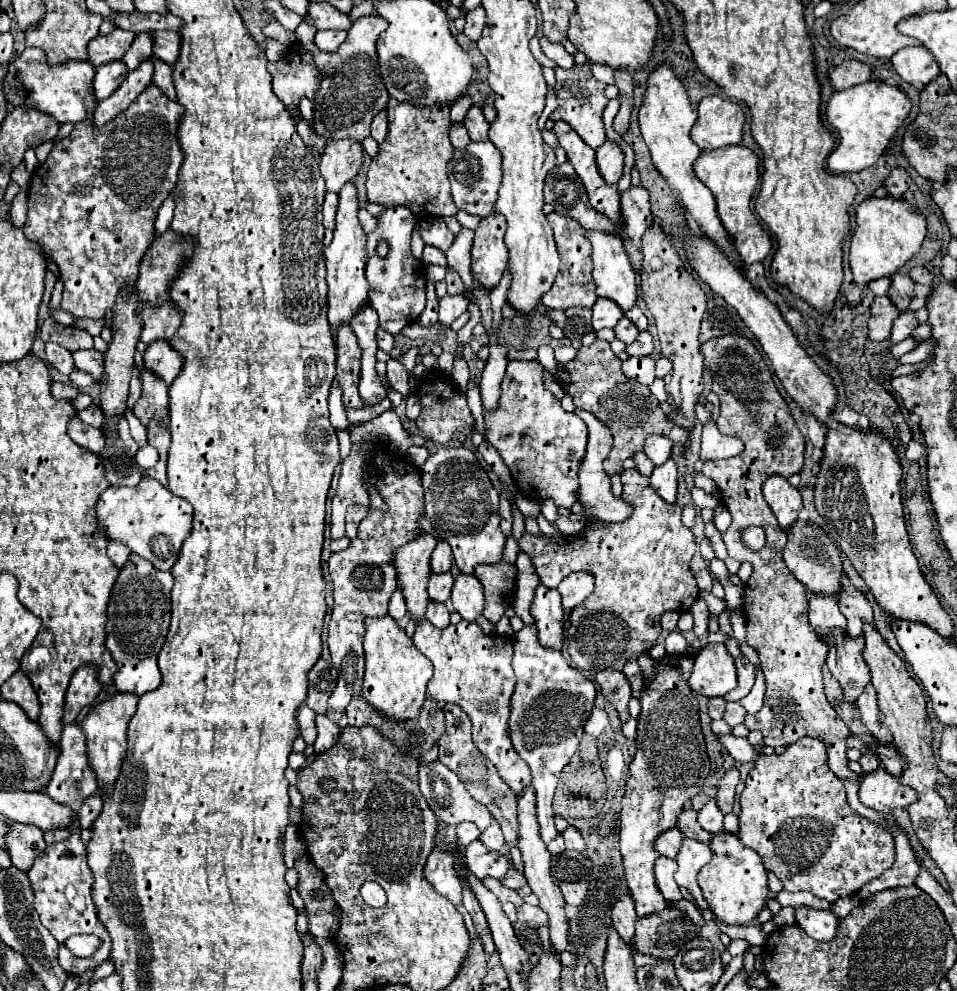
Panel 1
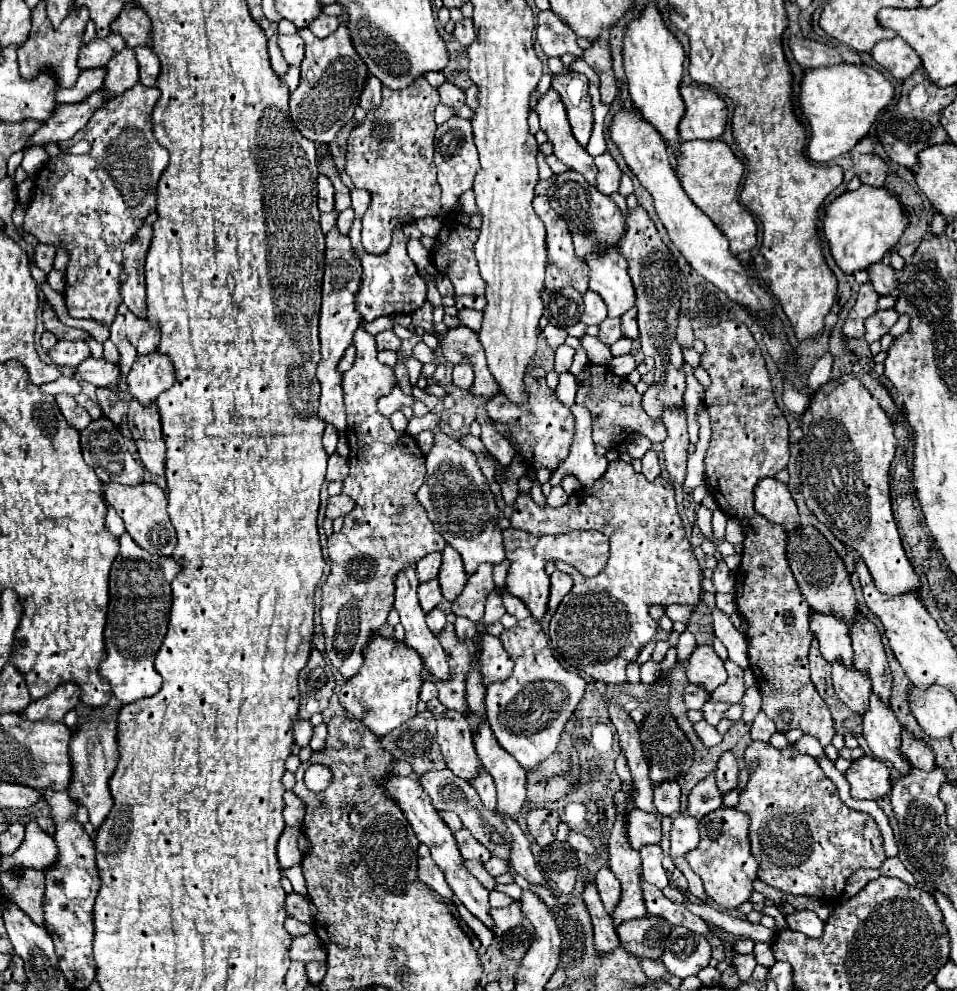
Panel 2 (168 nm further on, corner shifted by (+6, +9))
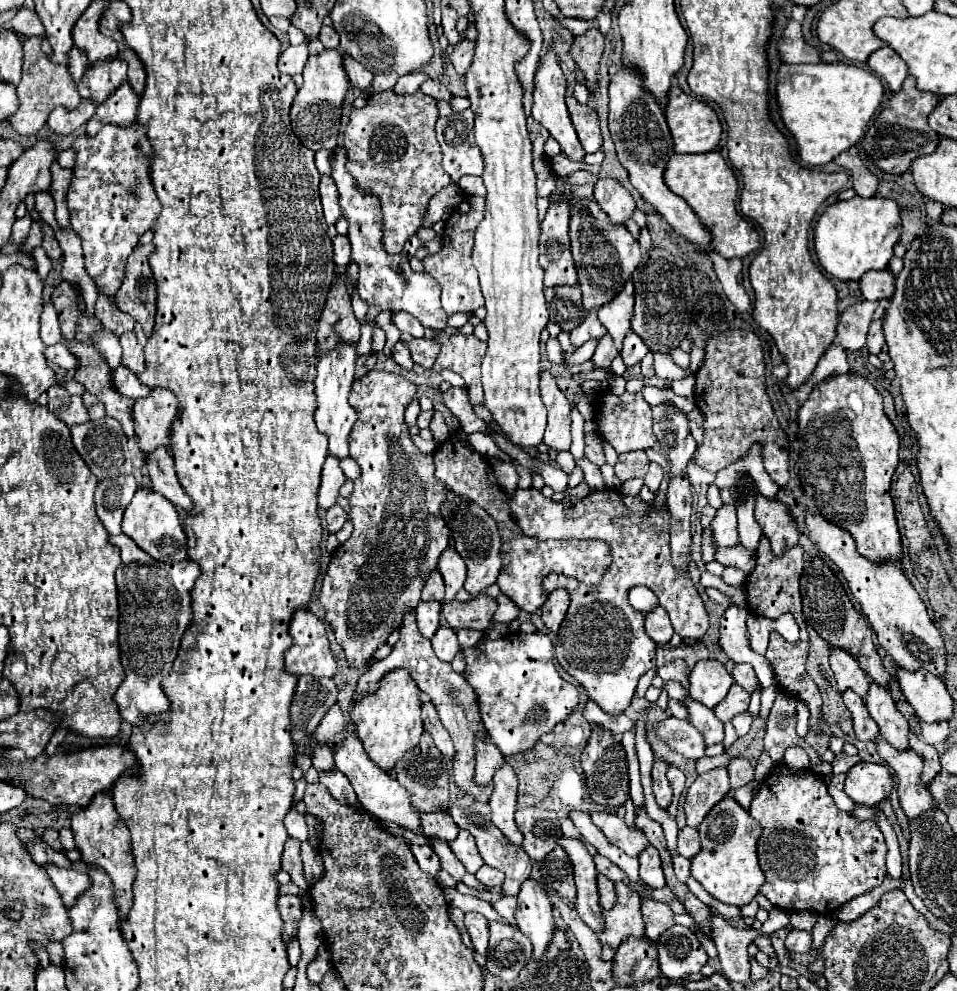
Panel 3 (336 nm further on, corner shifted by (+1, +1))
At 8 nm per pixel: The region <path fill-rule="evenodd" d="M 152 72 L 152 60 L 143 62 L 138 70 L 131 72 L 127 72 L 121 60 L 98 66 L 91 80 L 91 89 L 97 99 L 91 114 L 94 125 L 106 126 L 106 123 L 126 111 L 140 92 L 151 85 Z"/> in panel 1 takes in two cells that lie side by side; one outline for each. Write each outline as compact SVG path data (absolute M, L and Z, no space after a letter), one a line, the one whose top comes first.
M121 60L114 61L96 68L94 79L91 80L94 98L97 101L107 99L120 87L123 80L127 77L126 66Z
M152 60L143 62L138 70L127 72L126 79L110 97L103 101L97 101L97 105L91 114L94 125L96 127L106 126L106 123L126 111L132 105L132 102L138 98L140 92L147 85L151 85L152 72Z

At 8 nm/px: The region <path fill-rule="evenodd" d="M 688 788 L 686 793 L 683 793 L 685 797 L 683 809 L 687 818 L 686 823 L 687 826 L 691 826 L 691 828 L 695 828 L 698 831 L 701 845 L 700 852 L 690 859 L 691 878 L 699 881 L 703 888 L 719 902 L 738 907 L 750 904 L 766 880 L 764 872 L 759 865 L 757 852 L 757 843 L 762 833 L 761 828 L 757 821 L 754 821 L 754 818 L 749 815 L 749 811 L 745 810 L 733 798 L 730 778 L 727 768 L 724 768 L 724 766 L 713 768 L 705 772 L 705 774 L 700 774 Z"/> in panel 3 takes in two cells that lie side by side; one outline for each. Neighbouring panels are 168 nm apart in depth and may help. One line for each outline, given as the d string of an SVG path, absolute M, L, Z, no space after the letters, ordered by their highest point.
M724 766L700 774L688 788L686 793L683 793L683 809L687 826L695 829L699 827L709 810L732 791L728 771Z
M729 791L705 816L696 829L700 852L691 860L691 878L699 881L713 898L742 907L755 899L766 878L758 860L757 843L761 828Z

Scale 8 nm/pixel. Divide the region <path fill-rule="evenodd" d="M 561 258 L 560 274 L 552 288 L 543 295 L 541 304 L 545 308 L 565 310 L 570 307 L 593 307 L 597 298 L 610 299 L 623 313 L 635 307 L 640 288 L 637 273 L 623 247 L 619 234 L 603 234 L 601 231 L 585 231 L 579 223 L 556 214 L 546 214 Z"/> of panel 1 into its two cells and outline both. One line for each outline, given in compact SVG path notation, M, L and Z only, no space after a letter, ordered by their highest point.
M556 212L546 214L546 219L553 232L558 254L561 258L561 266L560 274L557 275L550 291L543 295L541 304L545 308L557 310L565 310L575 306L593 307L597 295L595 295L595 283L592 277L592 247L587 239L585 229L574 220L558 215Z
M587 231L587 239L592 247L593 271L592 277L595 283L595 295L597 298L610 299L623 313L635 307L639 297L640 288L637 285L637 273L632 268L632 262L623 247L619 234L603 234L601 231Z

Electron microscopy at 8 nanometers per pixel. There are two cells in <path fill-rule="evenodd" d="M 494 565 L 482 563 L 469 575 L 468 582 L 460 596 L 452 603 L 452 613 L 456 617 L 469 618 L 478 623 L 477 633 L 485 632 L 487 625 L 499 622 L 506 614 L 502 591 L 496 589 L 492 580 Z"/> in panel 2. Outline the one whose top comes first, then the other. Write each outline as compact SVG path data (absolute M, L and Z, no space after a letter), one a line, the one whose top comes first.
M482 563L478 569L469 575L468 582L461 590L460 596L452 603L452 613L456 617L469 618L471 622L480 622L485 614L485 604L488 595L496 590L492 580L494 565Z
M501 589L493 590L486 599L485 614L482 620L478 622L477 633L485 632L487 625L499 622L504 614L506 614L506 609L503 606L502 591Z

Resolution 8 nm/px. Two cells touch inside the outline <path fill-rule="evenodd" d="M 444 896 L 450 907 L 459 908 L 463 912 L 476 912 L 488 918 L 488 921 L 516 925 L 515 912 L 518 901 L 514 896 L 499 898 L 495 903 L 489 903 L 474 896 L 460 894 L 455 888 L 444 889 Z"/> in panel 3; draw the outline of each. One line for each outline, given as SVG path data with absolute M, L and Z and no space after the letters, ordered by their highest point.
M455 888L444 889L444 896L450 907L459 908L463 912L476 912L488 918L488 921L508 924L506 918L502 918L493 908L492 903L474 896L460 894Z
M503 895L502 898L499 898L492 905L502 918L506 918L508 925L516 925L515 912L518 906L516 897Z

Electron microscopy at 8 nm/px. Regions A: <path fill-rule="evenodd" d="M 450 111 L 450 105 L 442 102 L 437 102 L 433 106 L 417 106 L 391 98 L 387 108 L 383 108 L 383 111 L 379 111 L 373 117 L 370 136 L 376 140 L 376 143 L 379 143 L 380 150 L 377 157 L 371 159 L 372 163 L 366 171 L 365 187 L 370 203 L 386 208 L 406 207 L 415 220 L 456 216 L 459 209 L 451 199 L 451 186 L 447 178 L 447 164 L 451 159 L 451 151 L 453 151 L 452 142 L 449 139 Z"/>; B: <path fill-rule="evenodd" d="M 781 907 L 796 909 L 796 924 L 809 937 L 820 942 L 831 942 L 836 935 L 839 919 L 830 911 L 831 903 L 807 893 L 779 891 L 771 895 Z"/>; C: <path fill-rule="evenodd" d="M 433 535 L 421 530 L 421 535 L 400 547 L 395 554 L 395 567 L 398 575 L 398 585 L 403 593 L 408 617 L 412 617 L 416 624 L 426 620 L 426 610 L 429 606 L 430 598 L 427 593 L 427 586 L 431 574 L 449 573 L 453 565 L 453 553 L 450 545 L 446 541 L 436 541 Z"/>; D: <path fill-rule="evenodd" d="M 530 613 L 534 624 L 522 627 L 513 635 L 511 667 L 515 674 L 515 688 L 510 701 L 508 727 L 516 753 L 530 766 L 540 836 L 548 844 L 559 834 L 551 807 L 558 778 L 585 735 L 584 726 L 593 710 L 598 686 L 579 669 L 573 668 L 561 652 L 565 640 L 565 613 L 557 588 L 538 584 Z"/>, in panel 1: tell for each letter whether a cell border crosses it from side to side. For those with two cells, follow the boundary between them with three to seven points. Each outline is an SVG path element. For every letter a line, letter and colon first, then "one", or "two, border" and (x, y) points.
A: two, border (387, 108), (386, 136), (379, 143)
B: two, border (796, 909), (799, 906), (805, 906), (829, 910)
C: two, border (437, 542), (430, 556), (429, 567), (431, 573)
D: two, border (534, 623), (537, 639), (543, 645), (560, 650)

